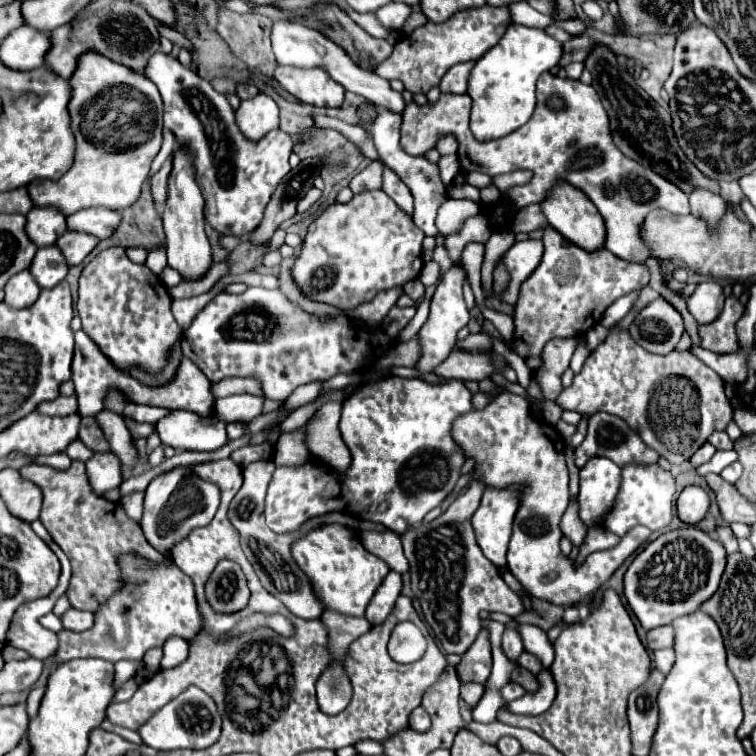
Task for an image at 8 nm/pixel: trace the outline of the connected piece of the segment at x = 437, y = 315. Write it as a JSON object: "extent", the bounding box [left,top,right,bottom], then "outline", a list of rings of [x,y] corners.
{"extent":[416,266,468,373],"outline":[[[452,266],[440,280],[434,298],[432,298],[432,306],[430,306],[430,316],[426,320],[426,324],[420,330],[420,344],[422,344],[422,358],[416,364],[416,370],[421,373],[433,373],[434,368],[443,362],[456,344],[456,332],[460,328],[464,328],[468,324],[468,310],[466,310],[466,302],[462,296],[462,286],[466,280],[466,270],[460,266]]]}

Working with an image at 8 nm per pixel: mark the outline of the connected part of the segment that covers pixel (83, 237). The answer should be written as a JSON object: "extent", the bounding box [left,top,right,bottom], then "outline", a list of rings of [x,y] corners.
{"extent":[56,230,100,266],"outline":[[[68,230],[64,232],[56,246],[62,250],[62,254],[66,256],[66,260],[70,262],[70,266],[76,266],[80,264],[98,244],[100,240],[92,234],[84,234],[84,232],[74,232],[74,230]]]}

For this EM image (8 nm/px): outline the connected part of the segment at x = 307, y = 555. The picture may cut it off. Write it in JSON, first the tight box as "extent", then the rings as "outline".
{"extent":[294,524,390,616],"outline":[[[340,524],[322,526],[300,538],[294,544],[294,558],[298,566],[308,574],[314,592],[324,602],[324,606],[350,616],[364,616],[364,610],[378,584],[390,572],[390,568],[380,558],[364,550],[354,530],[348,530]]]}

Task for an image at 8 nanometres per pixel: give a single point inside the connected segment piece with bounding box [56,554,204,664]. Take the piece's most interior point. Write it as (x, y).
(158, 603)

